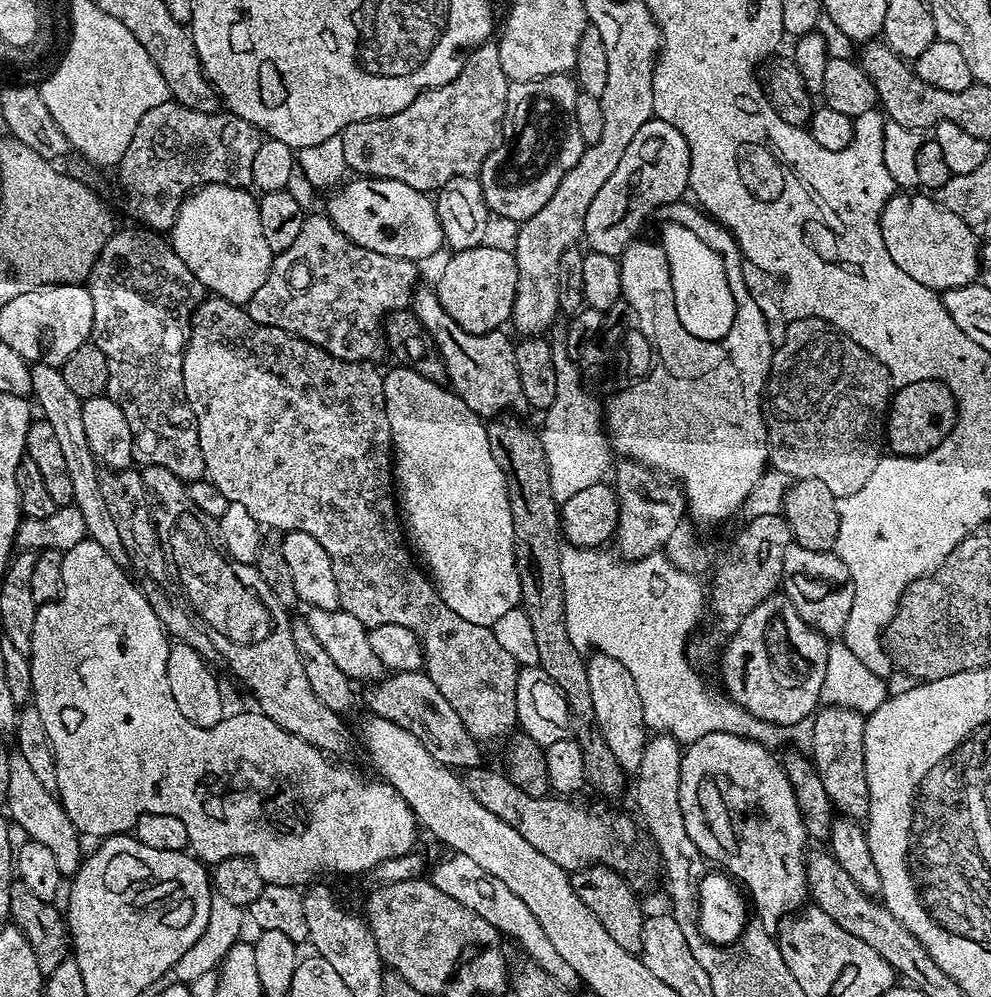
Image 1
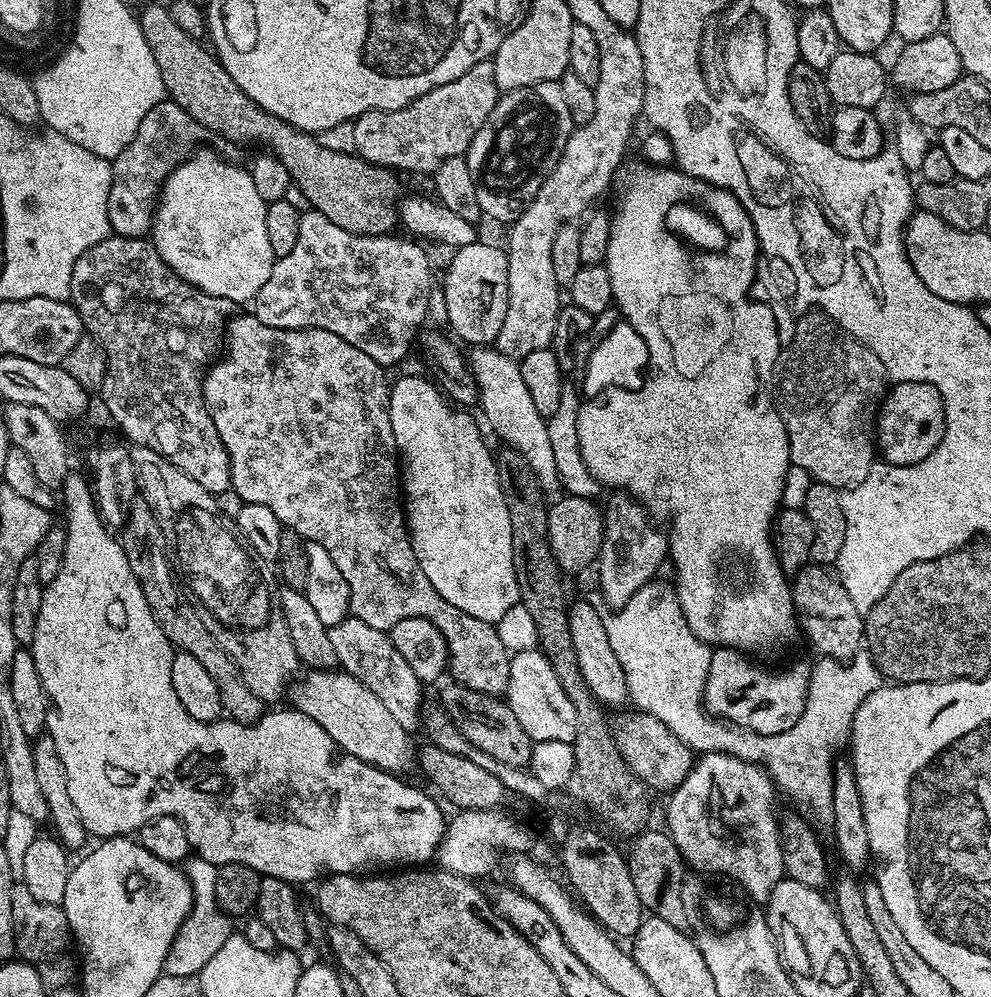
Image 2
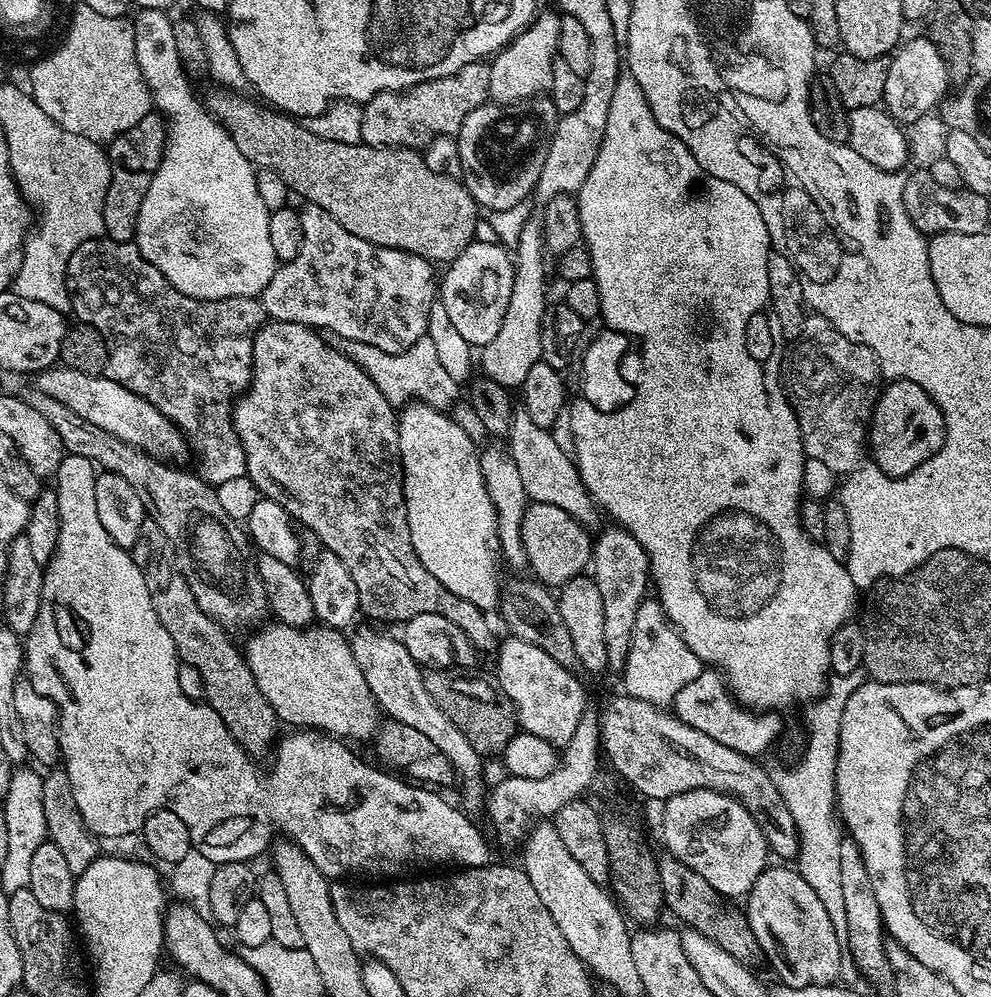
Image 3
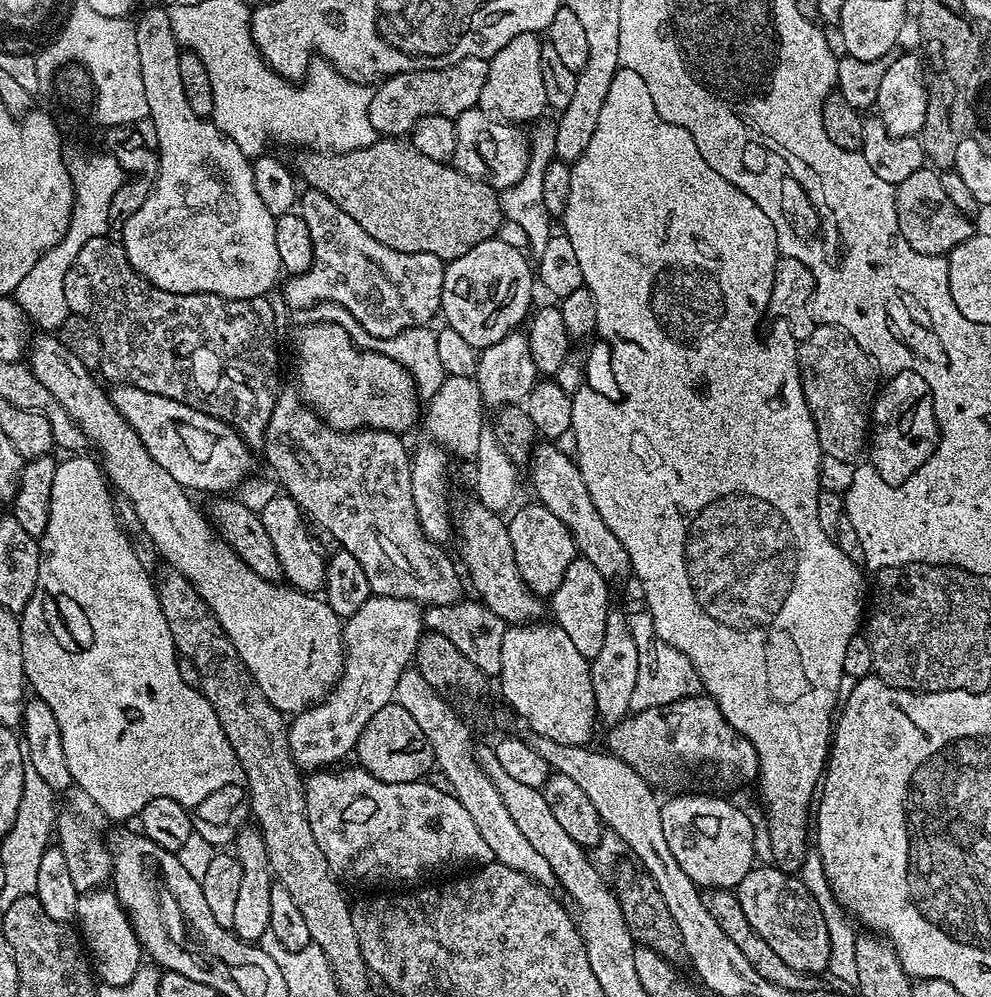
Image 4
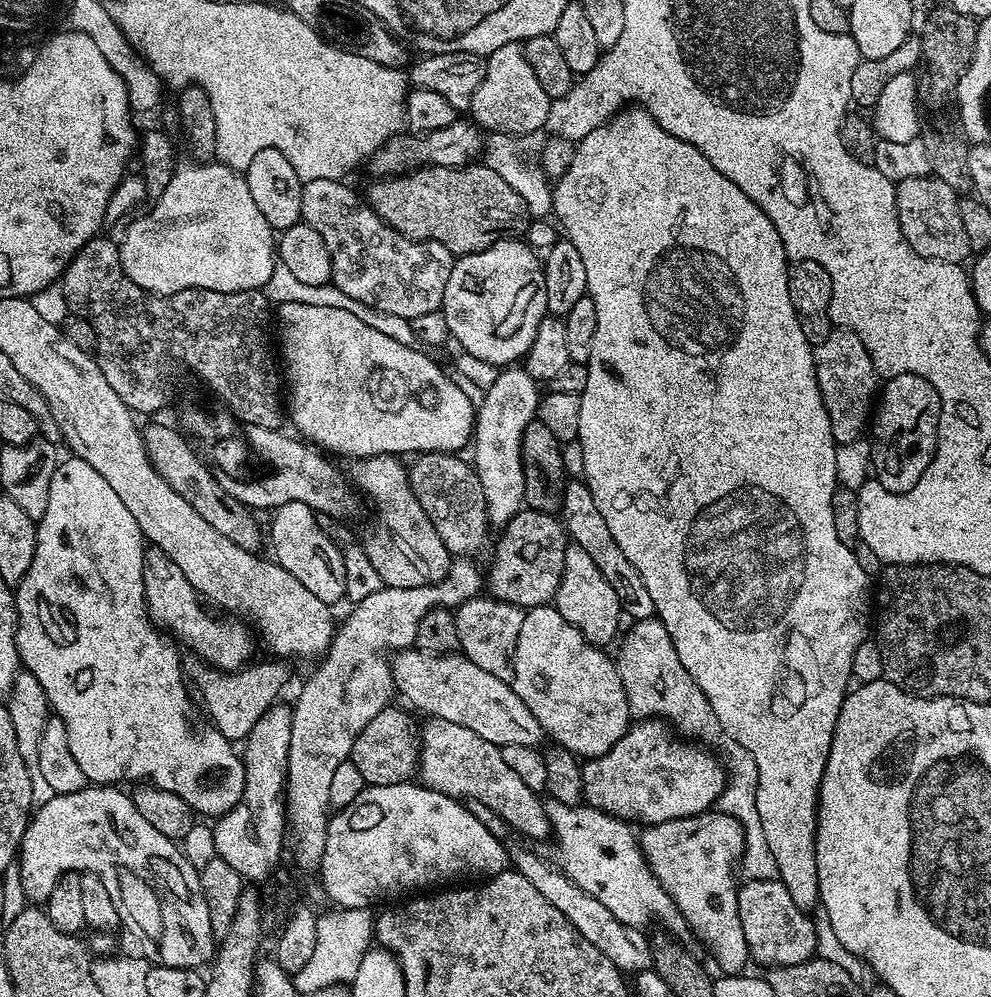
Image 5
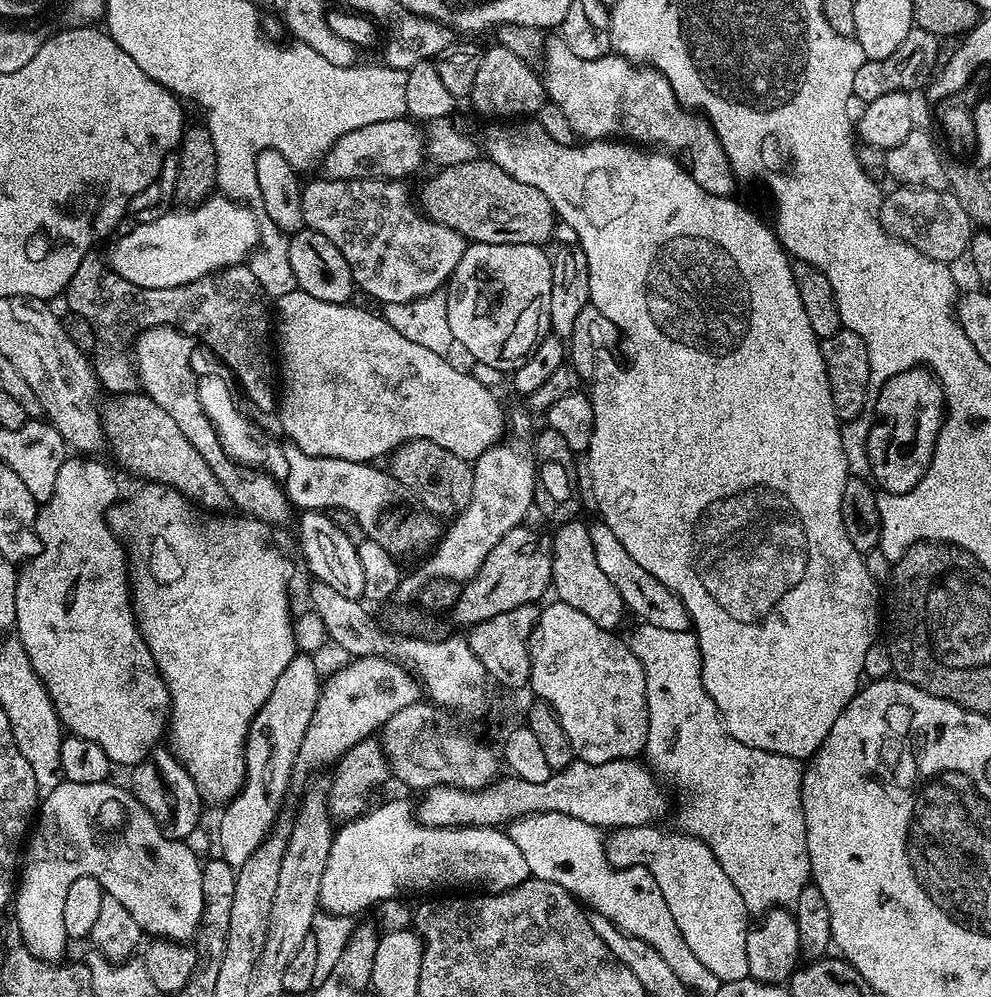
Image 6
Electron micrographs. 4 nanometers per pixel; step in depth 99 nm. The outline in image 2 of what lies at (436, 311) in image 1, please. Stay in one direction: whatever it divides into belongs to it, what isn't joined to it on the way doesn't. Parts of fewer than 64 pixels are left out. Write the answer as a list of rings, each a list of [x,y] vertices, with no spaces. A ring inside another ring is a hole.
[[[476,346],[467,353],[466,359],[472,369],[476,385],[480,391],[479,411],[484,411],[483,423],[493,428],[504,439],[503,443],[513,448],[534,470],[540,483],[540,489],[546,494],[561,491],[558,478],[558,466],[554,466],[554,446],[550,446],[550,430],[548,421],[534,406],[530,394],[526,390],[526,382],[522,382],[522,370],[519,363],[502,354],[495,346]]]

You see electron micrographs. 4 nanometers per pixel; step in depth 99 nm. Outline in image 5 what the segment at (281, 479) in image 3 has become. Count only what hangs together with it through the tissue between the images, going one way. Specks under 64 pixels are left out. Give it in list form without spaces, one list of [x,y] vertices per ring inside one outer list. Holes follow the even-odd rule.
[[[396,454],[387,456],[365,456],[357,459],[350,471],[350,480],[361,493],[372,499],[376,517],[372,525],[362,532],[362,546],[374,562],[374,570],[390,587],[420,587],[437,583],[446,578],[450,553],[442,542],[434,522],[426,518],[426,510],[414,498],[414,490],[408,481],[408,468]]]

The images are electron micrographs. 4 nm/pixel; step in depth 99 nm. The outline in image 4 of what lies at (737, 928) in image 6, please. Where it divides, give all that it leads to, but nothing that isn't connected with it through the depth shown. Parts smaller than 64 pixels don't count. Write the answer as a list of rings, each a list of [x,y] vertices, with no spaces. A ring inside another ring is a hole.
[[[678,796],[674,800],[664,800],[661,807],[662,831],[674,854],[674,862],[678,862],[688,877],[704,890],[735,889],[754,866],[755,860],[752,859],[756,856],[756,828],[744,813],[745,809],[728,800],[719,800],[716,796]]]

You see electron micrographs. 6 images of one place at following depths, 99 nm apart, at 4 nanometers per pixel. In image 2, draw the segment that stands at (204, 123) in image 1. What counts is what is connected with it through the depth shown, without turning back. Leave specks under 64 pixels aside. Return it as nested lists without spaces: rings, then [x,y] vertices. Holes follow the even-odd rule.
[[[170,98],[158,102],[156,106],[138,125],[137,133],[130,139],[130,144],[116,159],[111,161],[112,181],[110,182],[110,198],[106,202],[106,214],[110,218],[112,232],[118,236],[147,237],[152,231],[152,220],[156,216],[156,206],[160,203],[160,192],[164,188],[166,178],[193,152],[201,147],[202,129],[199,124],[182,110]]]

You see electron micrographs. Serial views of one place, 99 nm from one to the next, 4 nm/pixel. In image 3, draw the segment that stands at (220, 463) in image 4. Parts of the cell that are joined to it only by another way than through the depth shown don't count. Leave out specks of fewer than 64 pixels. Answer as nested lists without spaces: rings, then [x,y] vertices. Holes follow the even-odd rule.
[[[53,366],[45,368],[43,372],[35,373],[35,391],[50,394],[50,398],[62,402],[62,406],[70,406],[78,418],[86,422],[94,422],[94,426],[102,426],[116,438],[140,448],[149,456],[165,462],[180,462],[190,450],[189,441],[184,432],[173,424],[163,411],[157,409],[144,397],[126,390],[126,386],[112,381],[106,375],[82,374],[82,370]]]

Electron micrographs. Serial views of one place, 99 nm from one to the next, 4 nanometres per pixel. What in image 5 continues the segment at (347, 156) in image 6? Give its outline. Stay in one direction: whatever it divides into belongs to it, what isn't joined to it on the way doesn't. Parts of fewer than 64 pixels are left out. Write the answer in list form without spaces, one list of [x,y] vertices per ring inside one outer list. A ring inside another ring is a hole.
[[[457,118],[450,126],[442,126],[442,130],[392,136],[375,154],[368,157],[366,168],[369,168],[373,172],[371,175],[376,178],[398,176],[425,166],[463,168],[481,155],[484,141],[481,129],[471,119]]]

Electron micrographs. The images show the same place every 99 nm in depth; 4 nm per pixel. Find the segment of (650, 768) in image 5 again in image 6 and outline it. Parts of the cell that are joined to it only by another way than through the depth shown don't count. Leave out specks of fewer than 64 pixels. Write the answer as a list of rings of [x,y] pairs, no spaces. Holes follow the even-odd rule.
[[[573,759],[570,766],[561,772],[553,772],[546,782],[526,782],[515,778],[497,779],[487,788],[479,788],[476,792],[467,792],[465,788],[430,788],[418,800],[418,819],[426,826],[435,828],[490,828],[504,826],[523,816],[532,816],[536,812],[557,812],[570,814],[570,818],[578,818],[582,822],[590,822],[595,828],[609,830],[608,828],[644,828],[655,825],[664,816],[668,808],[668,800],[664,797],[661,781],[639,759],[615,760],[591,764],[585,760]]]

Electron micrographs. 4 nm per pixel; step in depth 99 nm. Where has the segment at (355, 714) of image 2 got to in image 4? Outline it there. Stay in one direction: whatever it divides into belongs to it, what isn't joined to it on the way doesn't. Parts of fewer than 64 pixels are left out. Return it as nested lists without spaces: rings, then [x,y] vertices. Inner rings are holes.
[[[59,335],[37,337],[33,344],[31,341],[26,356],[34,378],[66,406],[70,418],[86,434],[89,445],[95,448],[96,444],[109,485],[117,493],[120,491],[134,514],[138,514],[143,535],[152,539],[153,546],[164,555],[167,567],[181,572],[198,590],[230,642],[234,642],[234,650],[238,650],[251,683],[285,714],[301,712],[323,701],[339,682],[344,668],[342,617],[334,614],[319,595],[281,586],[277,581],[254,574],[227,542],[214,535],[207,515],[192,505],[189,489],[174,482],[150,458],[136,431],[112,405],[111,395],[100,389],[101,381],[62,346]]]

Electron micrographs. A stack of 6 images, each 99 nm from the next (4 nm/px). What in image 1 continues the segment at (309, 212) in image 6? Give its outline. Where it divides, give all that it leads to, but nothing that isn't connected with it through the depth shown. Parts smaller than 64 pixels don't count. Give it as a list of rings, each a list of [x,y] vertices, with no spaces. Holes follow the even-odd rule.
[[[309,215],[290,250],[275,253],[266,282],[254,290],[254,298],[248,300],[246,307],[254,322],[278,326],[326,350],[334,358],[380,362],[386,356],[384,321],[391,312],[407,309],[413,303],[418,291],[416,279],[420,276],[416,268],[419,268],[417,261],[374,254],[374,250],[350,242],[350,238],[333,226],[327,215]]]

